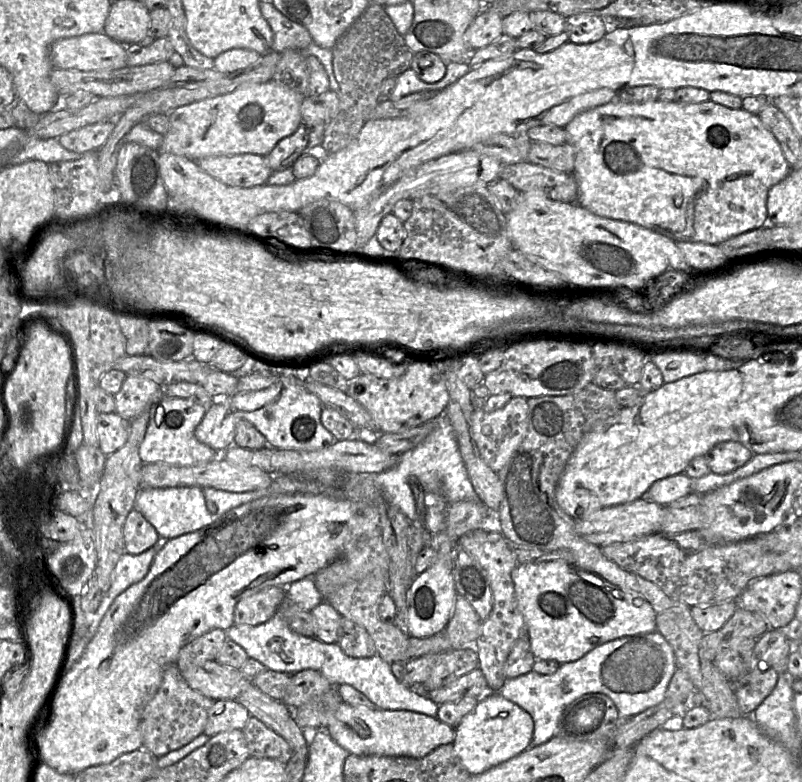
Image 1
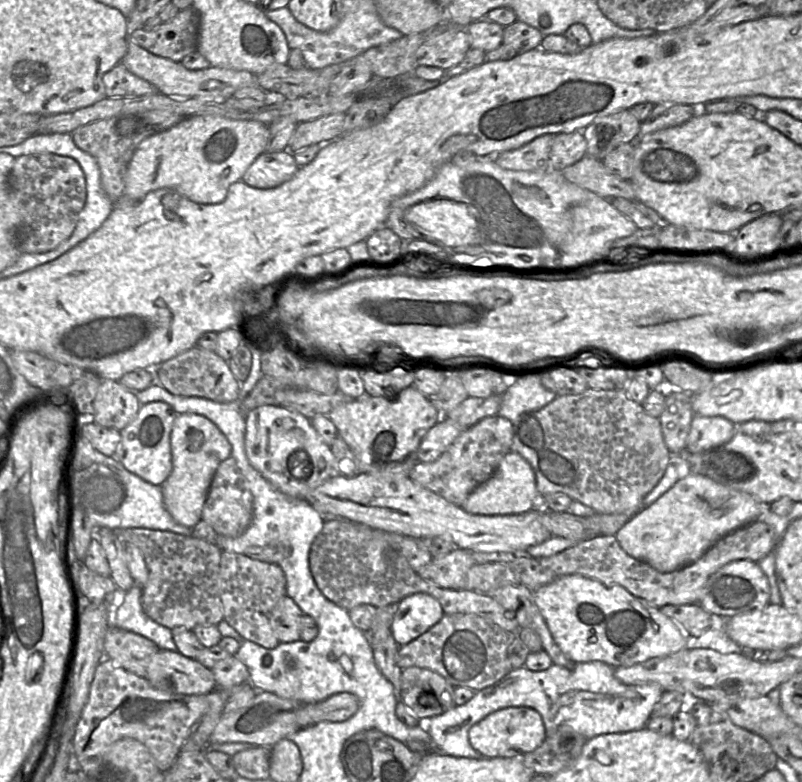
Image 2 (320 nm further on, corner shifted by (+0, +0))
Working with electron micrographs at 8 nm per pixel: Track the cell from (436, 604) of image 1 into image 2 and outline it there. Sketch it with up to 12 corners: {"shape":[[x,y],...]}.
{"shape":[[428,593],[403,598],[391,633],[403,646],[444,615]]}

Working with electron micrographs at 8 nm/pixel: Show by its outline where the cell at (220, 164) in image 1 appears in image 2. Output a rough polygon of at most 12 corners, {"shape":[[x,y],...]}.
{"shape":[[291,151],[264,152],[241,181],[270,189],[298,169]]}

